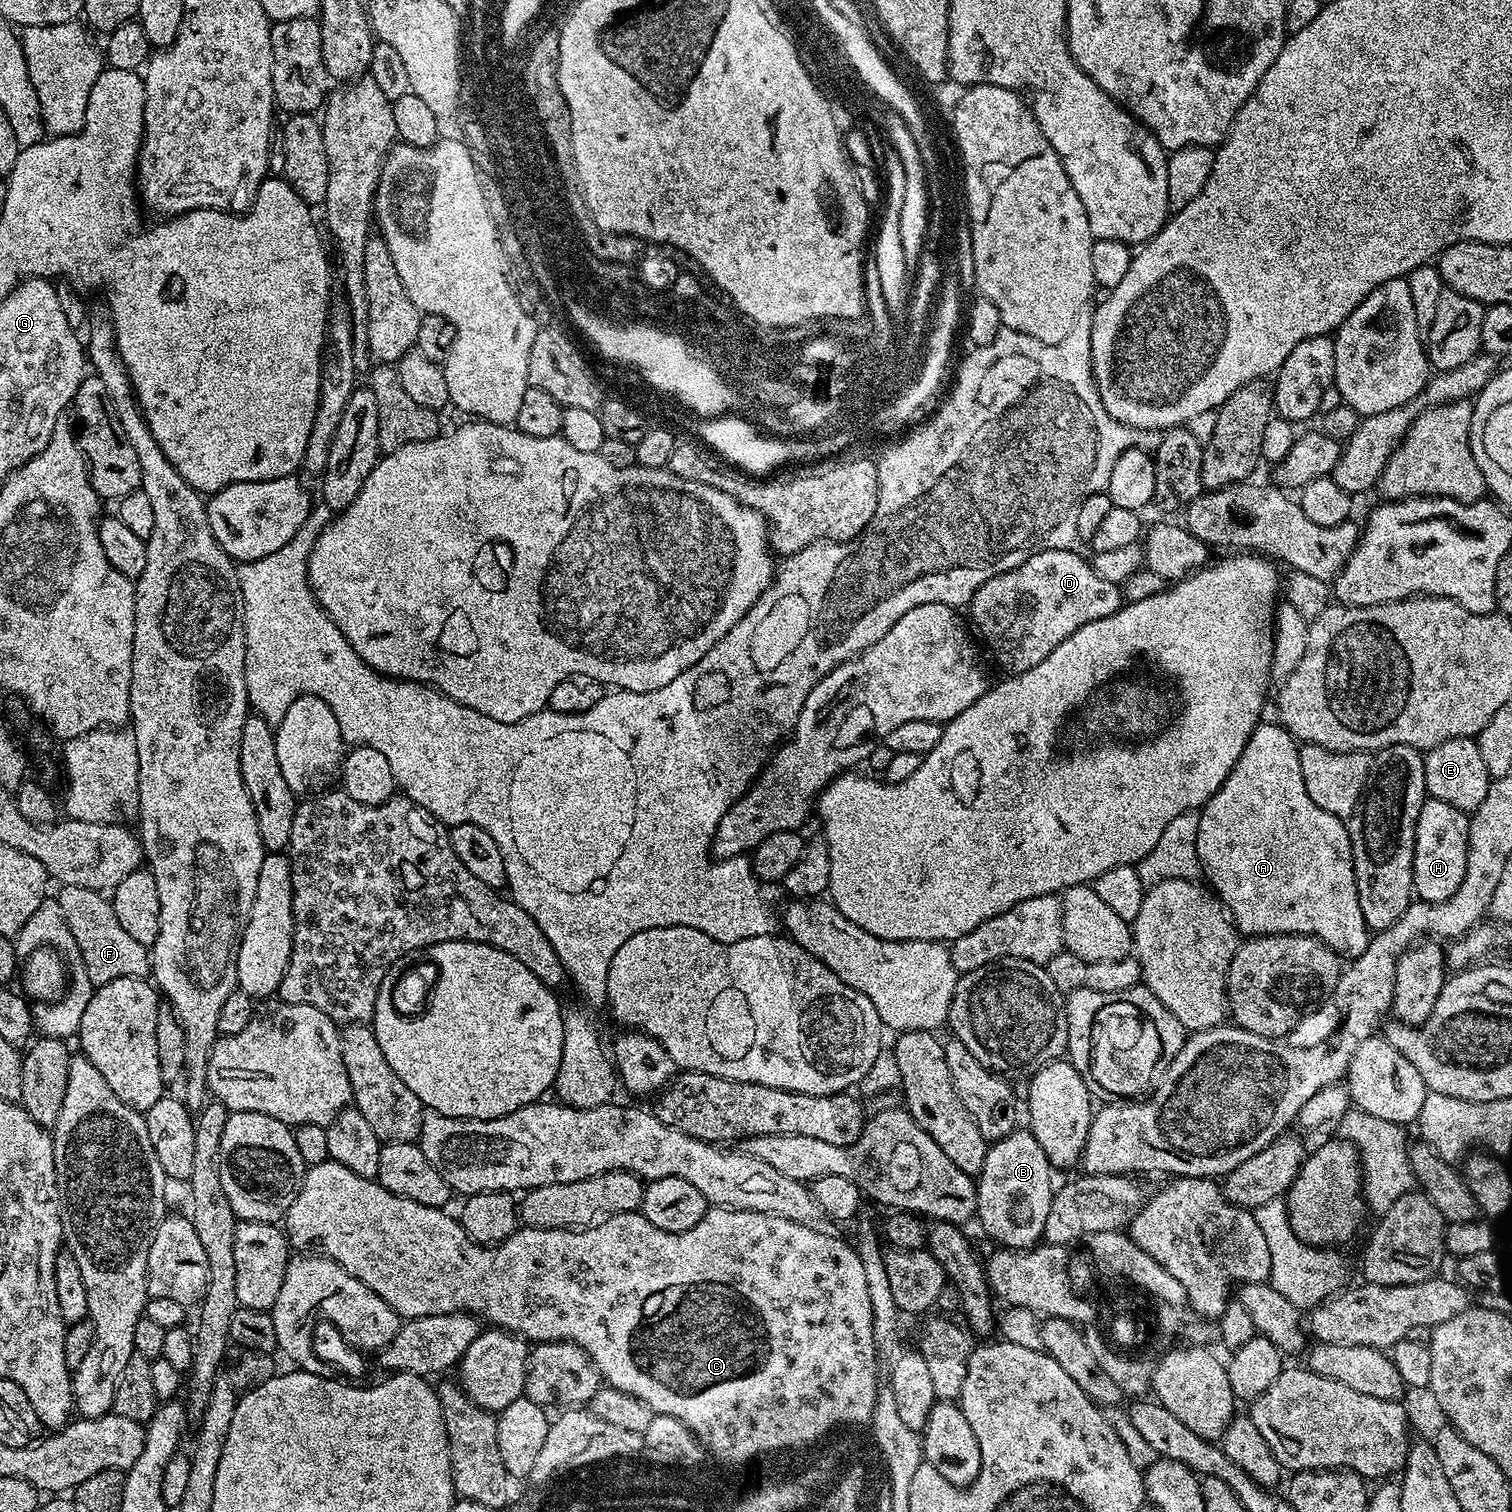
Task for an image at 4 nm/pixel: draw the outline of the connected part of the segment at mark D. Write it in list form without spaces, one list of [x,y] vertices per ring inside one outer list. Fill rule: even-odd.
[[[1055,548],[1034,552],[1030,558],[1026,558],[1026,562],[982,584],[972,595],[970,624],[981,641],[988,640],[989,646],[992,647],[993,658],[1005,668],[1005,673],[1015,674],[1038,666],[1038,662],[1042,662],[1042,658],[1046,658],[1046,654],[1050,654],[1054,646],[1070,638],[1074,630],[1082,630],[1082,626],[1098,618],[1114,615],[1121,606],[1121,585],[1106,582],[1106,578],[1098,578],[1091,563],[1087,559],[1083,560],[1076,550]]]

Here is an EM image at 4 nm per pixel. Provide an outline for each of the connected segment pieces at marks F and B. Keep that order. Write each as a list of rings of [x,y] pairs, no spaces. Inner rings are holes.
[[[89,888],[59,889],[58,899],[64,921],[72,931],[75,947],[80,947],[78,959],[84,965],[86,974],[91,978],[93,985],[99,986],[110,982],[114,978],[127,976],[147,977],[150,972],[150,952],[142,943],[130,938],[126,930],[122,930],[118,918],[114,918],[111,903],[101,893]]]
[[[1017,1130],[1004,1136],[1002,1139],[989,1143],[986,1162],[978,1173],[976,1185],[976,1215],[975,1219],[980,1220],[984,1232],[992,1240],[997,1240],[997,1245],[1006,1248],[1030,1248],[1041,1243],[1046,1218],[1050,1216],[1052,1205],[1052,1184],[1053,1167],[1046,1158],[1042,1146],[1032,1137],[1031,1131]]]

